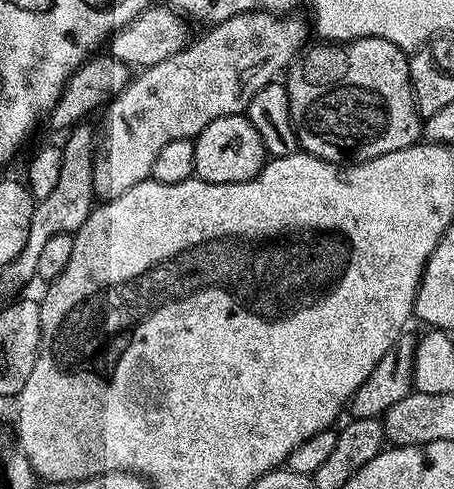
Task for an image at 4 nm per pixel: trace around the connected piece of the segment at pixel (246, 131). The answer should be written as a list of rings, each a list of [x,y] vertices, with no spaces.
[[[244,114],[237,116],[225,116],[216,118],[200,130],[200,134],[195,136],[194,145],[196,146],[196,162],[194,163],[194,176],[204,182],[220,182],[221,184],[231,184],[232,182],[244,182],[250,180],[262,169],[263,164],[268,159],[268,153],[260,134],[256,134],[256,126]]]

